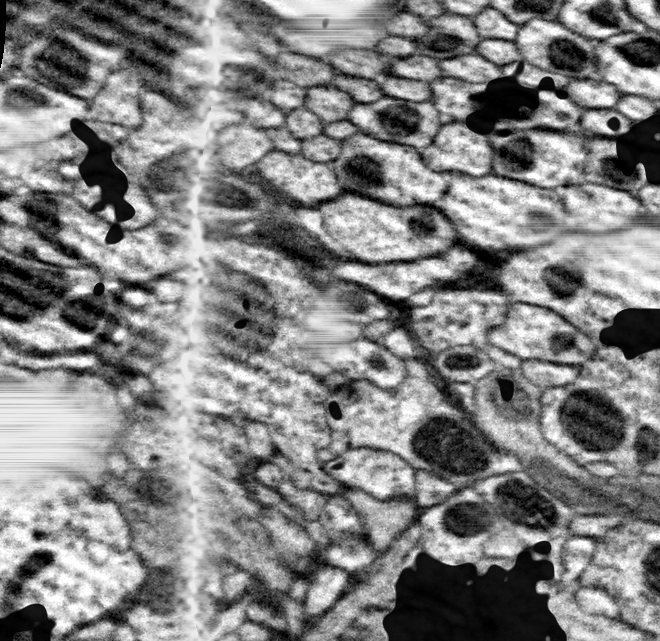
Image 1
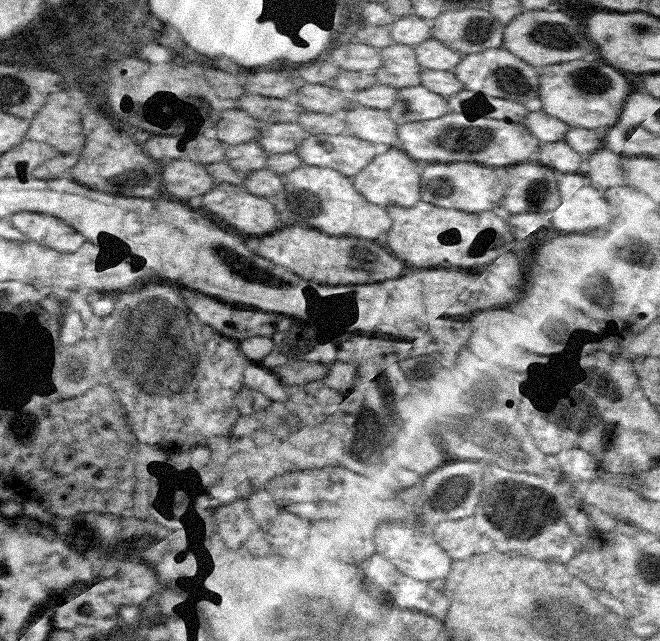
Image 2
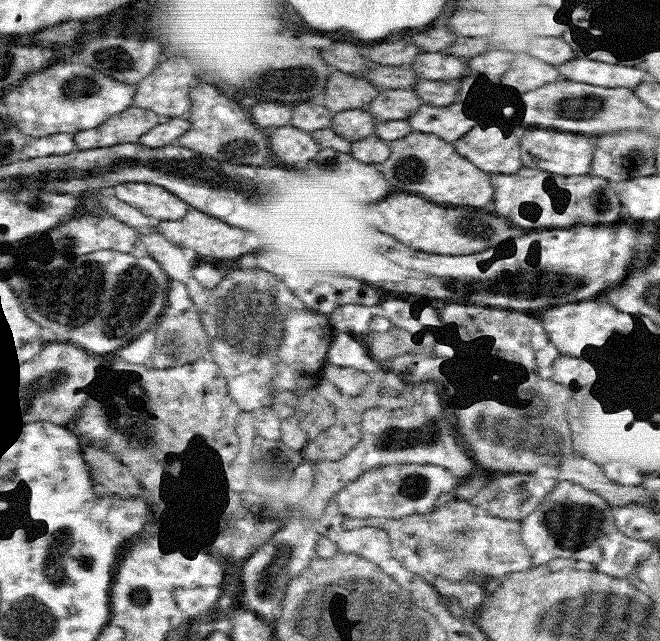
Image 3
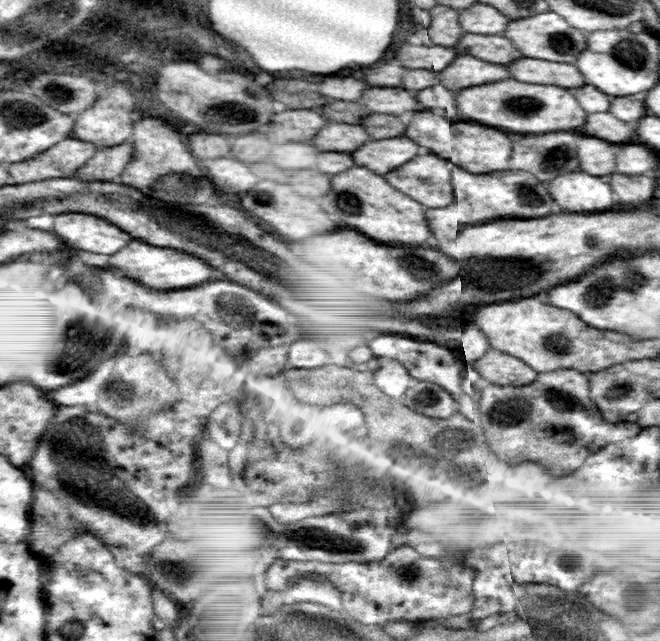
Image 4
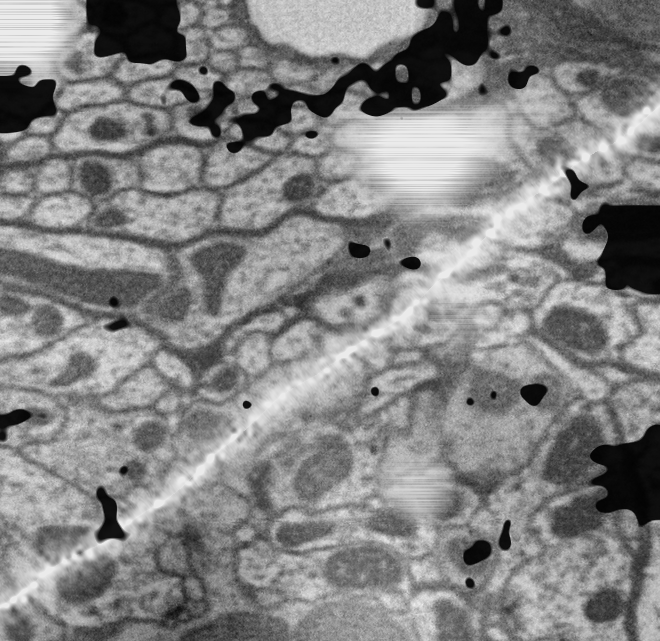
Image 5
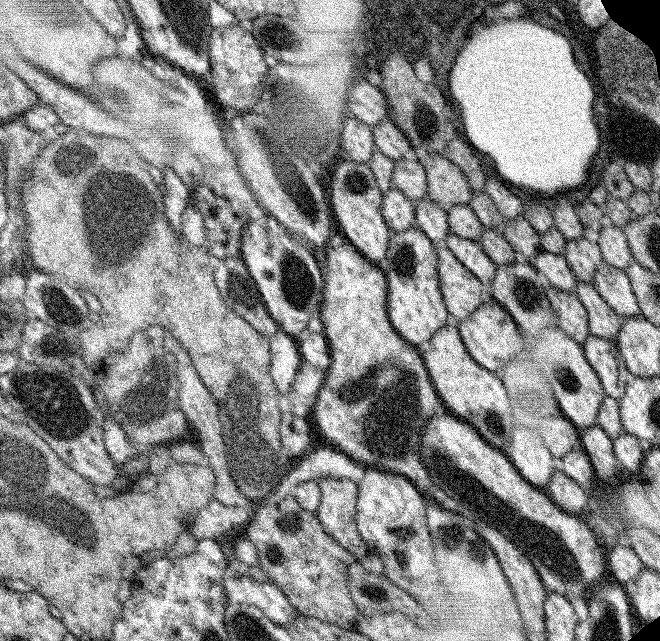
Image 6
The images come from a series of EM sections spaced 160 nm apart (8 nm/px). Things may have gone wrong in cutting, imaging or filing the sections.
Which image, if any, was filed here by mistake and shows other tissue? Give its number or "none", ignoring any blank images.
none

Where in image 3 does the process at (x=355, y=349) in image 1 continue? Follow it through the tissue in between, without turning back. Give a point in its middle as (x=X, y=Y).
(x=344, y=352)

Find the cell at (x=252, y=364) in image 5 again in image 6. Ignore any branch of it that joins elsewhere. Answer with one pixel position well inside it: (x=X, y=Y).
(x=309, y=382)

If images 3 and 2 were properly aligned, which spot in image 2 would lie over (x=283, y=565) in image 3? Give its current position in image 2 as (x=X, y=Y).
(x=218, y=576)

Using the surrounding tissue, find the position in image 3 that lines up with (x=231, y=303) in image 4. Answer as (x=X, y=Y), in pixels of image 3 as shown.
(x=307, y=274)

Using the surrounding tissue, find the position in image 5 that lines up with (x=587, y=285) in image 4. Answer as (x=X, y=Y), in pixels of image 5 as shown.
(x=67, y=301)

